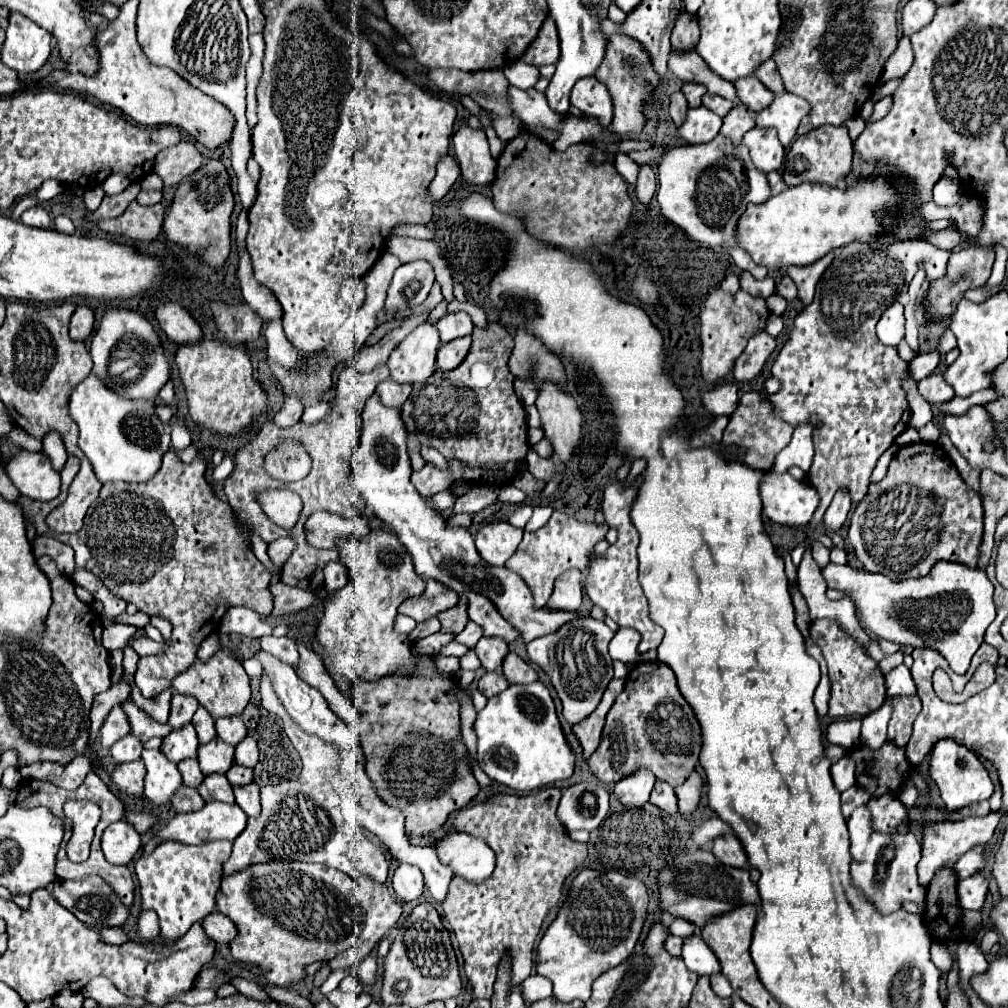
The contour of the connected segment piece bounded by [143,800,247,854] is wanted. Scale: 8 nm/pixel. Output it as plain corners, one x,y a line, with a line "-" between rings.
207,802
199,812
187,812
187,814
177,814
173,820
167,822
143,848
143,854
151,854
153,848
165,840
177,840
183,844
201,844
209,840
235,840
247,824
247,814
237,806
237,804
223,804
223,802

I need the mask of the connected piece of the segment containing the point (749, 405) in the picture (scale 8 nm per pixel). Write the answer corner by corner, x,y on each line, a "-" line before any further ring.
745,392
741,396
741,402
737,406
737,410
729,416
729,424
723,432
723,440
721,446
731,446
731,444
739,444
747,448
747,456
745,456
745,464
749,464
751,468
763,470
767,472
773,466
775,456
791,442
791,434
793,434
793,426
783,422
781,418
773,416
771,404
761,398
757,392

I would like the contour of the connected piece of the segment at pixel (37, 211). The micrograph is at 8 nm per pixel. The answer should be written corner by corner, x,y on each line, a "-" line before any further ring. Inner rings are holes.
35,206
35,208
29,208
29,210
23,212
21,222
27,224
27,226
35,226
35,228
49,228
51,218
49,218
49,214
47,214
45,208

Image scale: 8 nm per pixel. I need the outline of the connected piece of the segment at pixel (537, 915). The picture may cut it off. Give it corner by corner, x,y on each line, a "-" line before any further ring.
549,786
527,796
515,796
515,794
503,794
503,792
493,794
483,804
475,804
455,812
453,828
459,832
467,832
471,836
483,838
497,854
497,866
489,880
481,884
471,884
471,882
465,882
463,878
453,878
449,884
449,894
441,904
443,914
457,936
457,944
465,960
465,974
473,988
473,1000
477,998
489,1000
493,996
493,984
503,956
511,956
511,986
519,986
523,978
531,974
533,944
541,930
541,924
547,918
549,910
559,904
565,880
587,858
587,844
571,840
567,830
561,826
559,818
555,816
559,800
561,800
561,788

